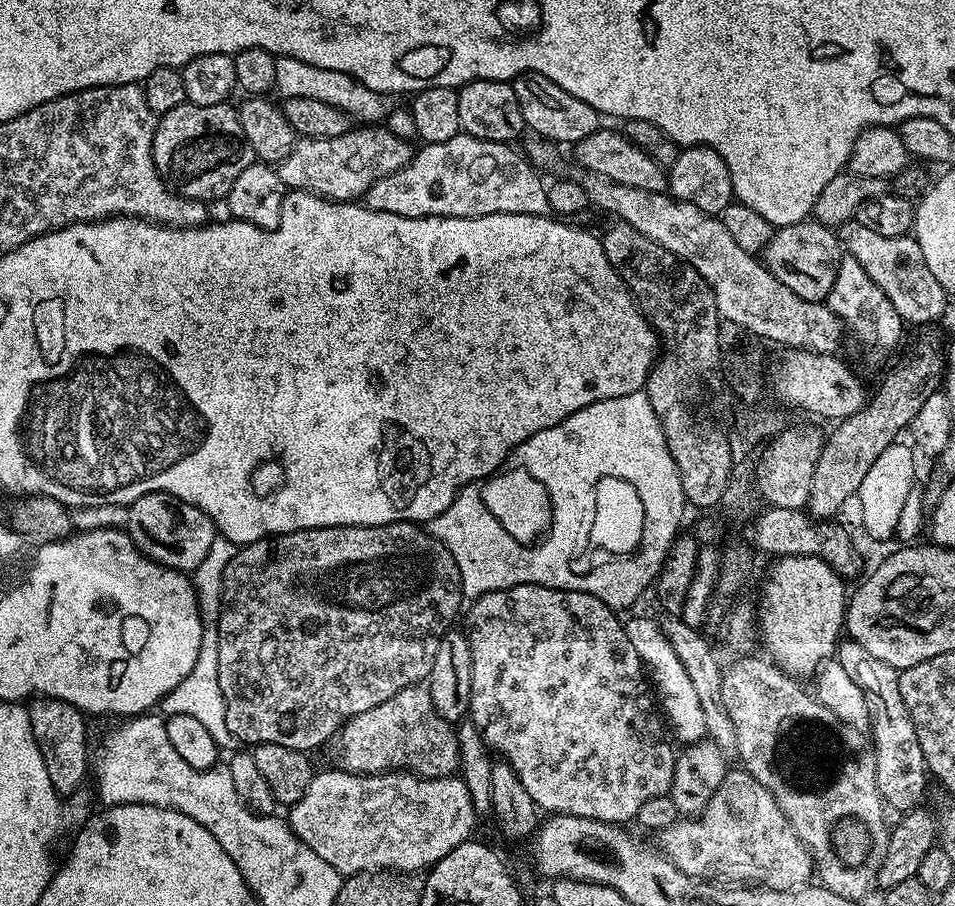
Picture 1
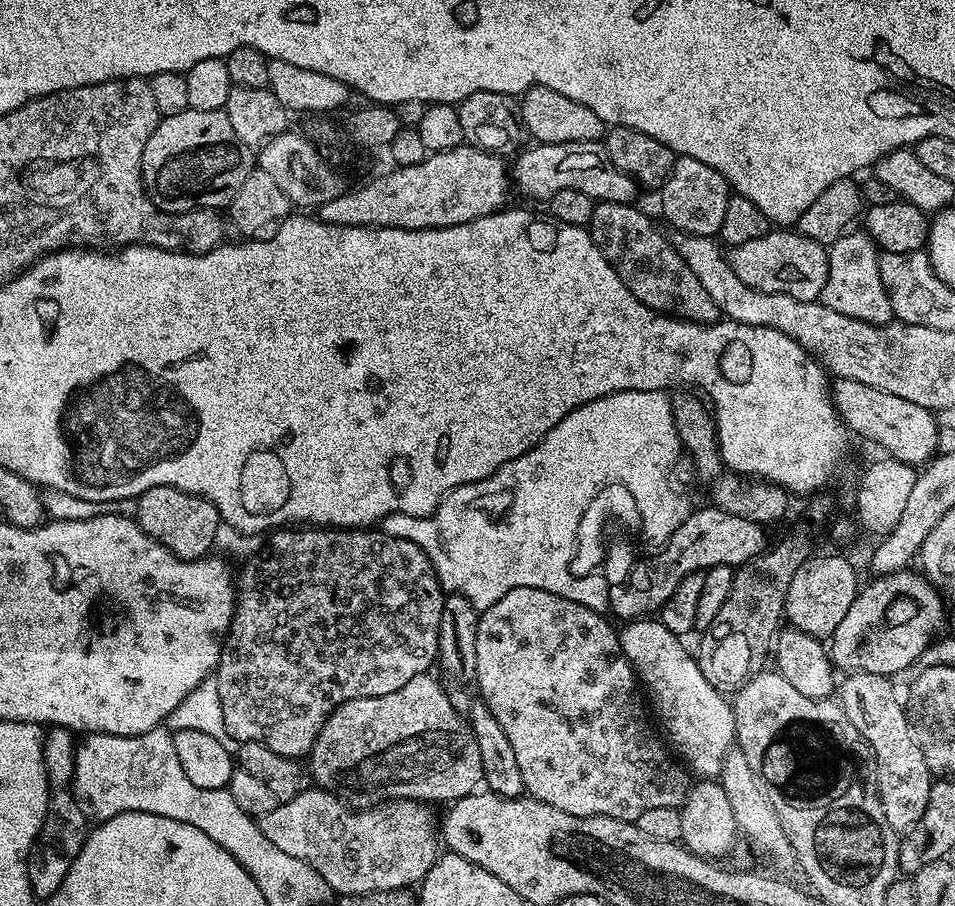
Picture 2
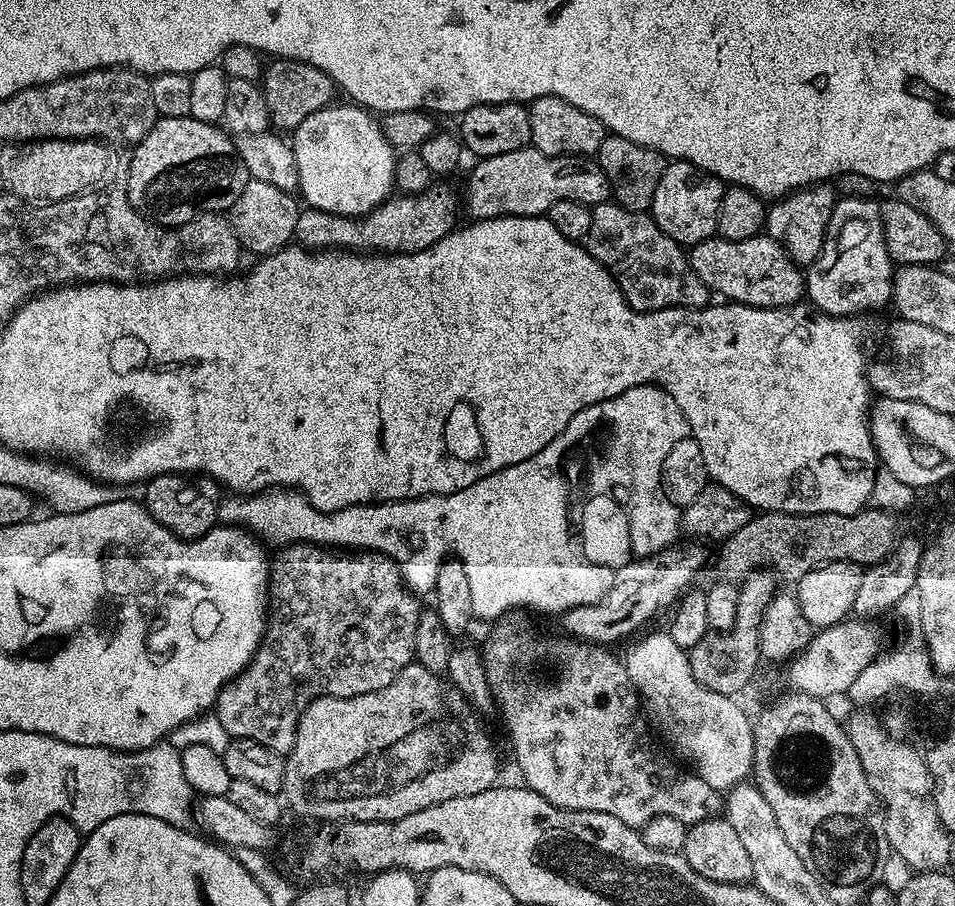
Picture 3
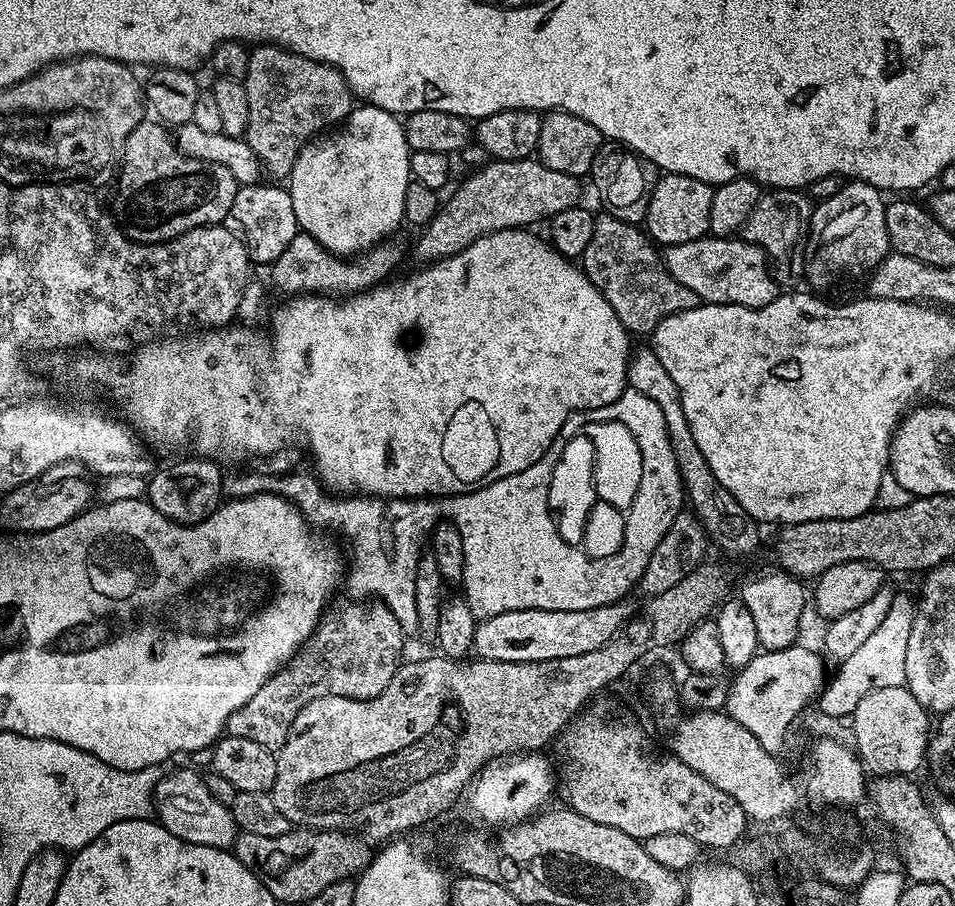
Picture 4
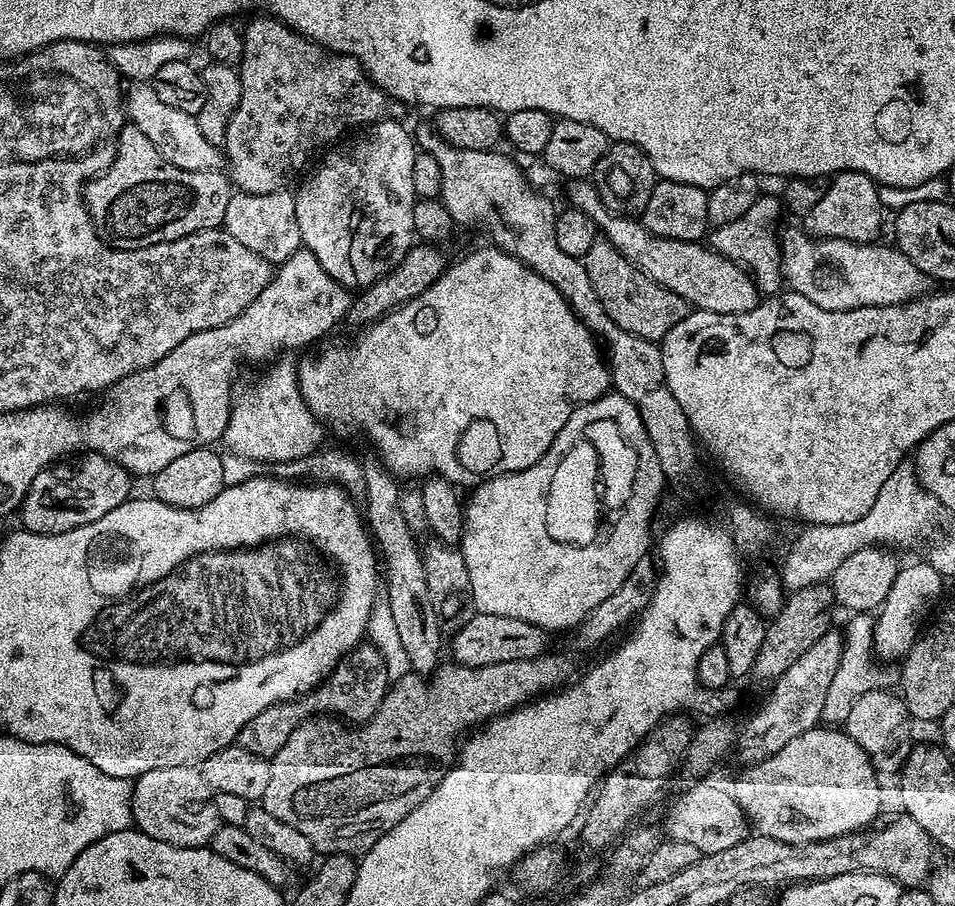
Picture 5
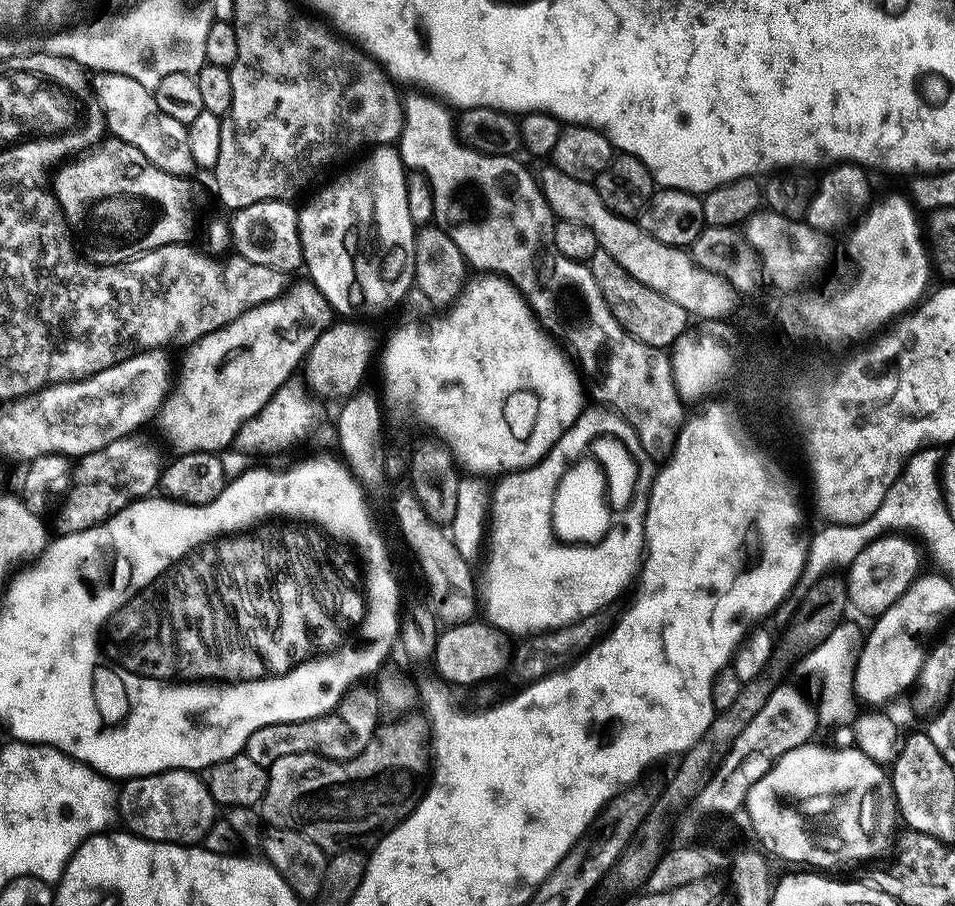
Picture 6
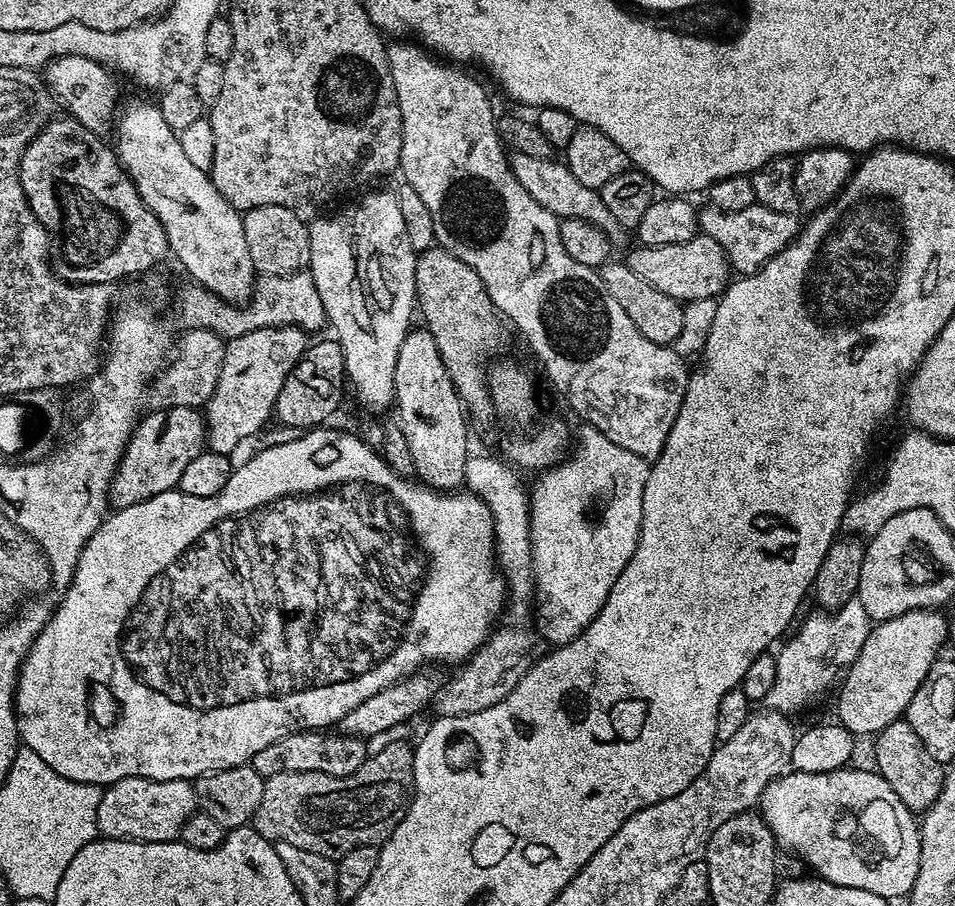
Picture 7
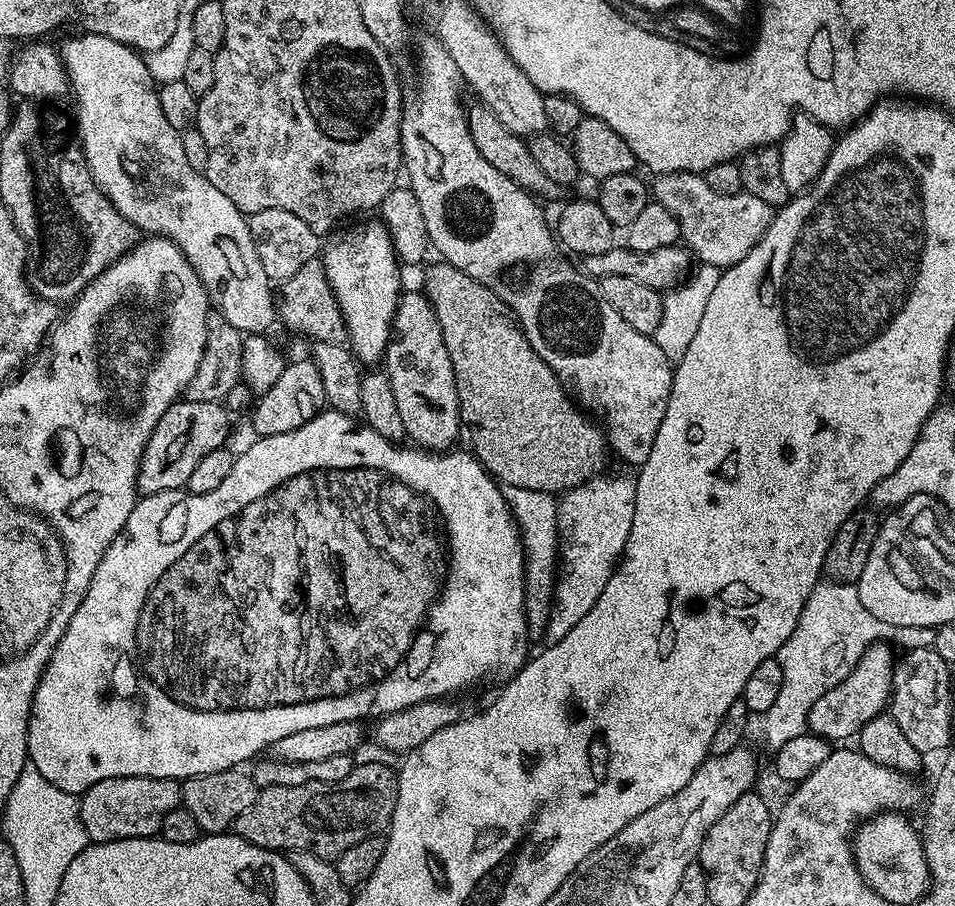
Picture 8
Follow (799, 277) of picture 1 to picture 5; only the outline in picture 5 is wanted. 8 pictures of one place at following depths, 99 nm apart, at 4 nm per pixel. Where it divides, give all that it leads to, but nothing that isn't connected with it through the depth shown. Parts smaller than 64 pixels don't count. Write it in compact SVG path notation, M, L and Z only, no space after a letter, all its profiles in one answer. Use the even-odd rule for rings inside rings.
M572 178L567 184L567 203L590 217L603 239L611 242L635 268L640 268L666 290L681 296L693 309L738 314L754 310L760 303L762 297L752 281L752 273L736 261L728 260L711 246L694 240L667 240L644 227L639 219L608 211L591 179Z

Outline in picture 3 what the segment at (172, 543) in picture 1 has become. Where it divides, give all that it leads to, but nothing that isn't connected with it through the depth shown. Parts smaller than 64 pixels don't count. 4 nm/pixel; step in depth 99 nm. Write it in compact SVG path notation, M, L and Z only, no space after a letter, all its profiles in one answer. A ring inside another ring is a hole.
M171 472L152 477L142 488L142 503L148 513L182 540L196 540L214 527L221 499L221 485L203 474Z

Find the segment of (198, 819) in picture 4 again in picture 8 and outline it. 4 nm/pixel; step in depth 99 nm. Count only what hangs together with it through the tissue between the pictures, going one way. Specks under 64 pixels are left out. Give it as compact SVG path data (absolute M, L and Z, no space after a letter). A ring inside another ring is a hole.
M119 776L94 782L79 797L80 817L89 841L101 844L135 836L155 837L165 827L171 811L182 804L182 788L175 780L149 776Z

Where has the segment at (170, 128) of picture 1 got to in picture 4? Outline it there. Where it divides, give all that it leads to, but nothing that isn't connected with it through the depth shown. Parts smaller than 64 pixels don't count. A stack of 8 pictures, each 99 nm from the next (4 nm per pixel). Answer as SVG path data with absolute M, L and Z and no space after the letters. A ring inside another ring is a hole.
M148 118L144 123L134 126L130 138L126 138L124 157L120 160L118 179L114 184L114 215L130 233L131 239L139 244L161 244L164 240L172 240L175 236L181 236L195 228L227 221L230 206L234 206L237 187L234 174L230 174L226 166L187 156L180 151L173 133L163 123Z

